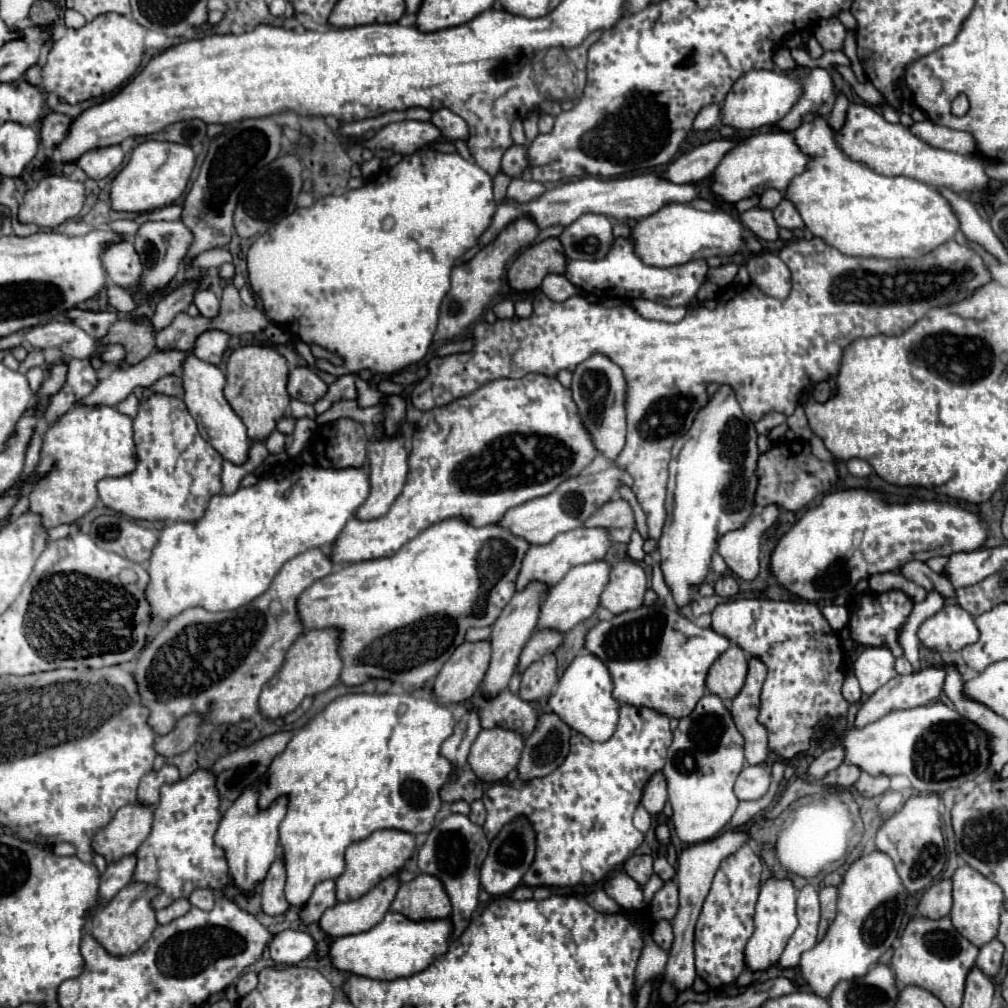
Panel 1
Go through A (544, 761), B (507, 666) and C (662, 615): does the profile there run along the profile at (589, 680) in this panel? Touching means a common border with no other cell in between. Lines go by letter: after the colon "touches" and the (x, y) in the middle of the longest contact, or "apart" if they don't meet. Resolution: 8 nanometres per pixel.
A: touches (561, 719)
B: apart
C: touches (609, 675)

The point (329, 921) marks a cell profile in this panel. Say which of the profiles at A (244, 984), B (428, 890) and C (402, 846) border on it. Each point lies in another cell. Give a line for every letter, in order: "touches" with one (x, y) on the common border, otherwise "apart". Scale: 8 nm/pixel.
A: apart
B: touches (393, 898)
C: touches (370, 889)

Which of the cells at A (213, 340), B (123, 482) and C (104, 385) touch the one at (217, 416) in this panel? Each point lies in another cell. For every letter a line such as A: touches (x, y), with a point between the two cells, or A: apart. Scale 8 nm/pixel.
A: touches (204, 360)
B: touches (199, 430)
C: touches (182, 363)

